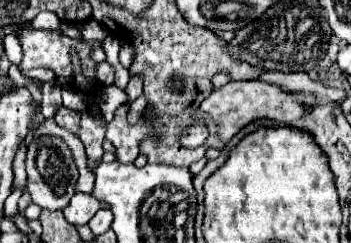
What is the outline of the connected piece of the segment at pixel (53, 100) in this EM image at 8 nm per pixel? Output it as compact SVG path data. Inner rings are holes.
M50 80L42 84L42 116L54 118L56 110L62 106L62 88Z

